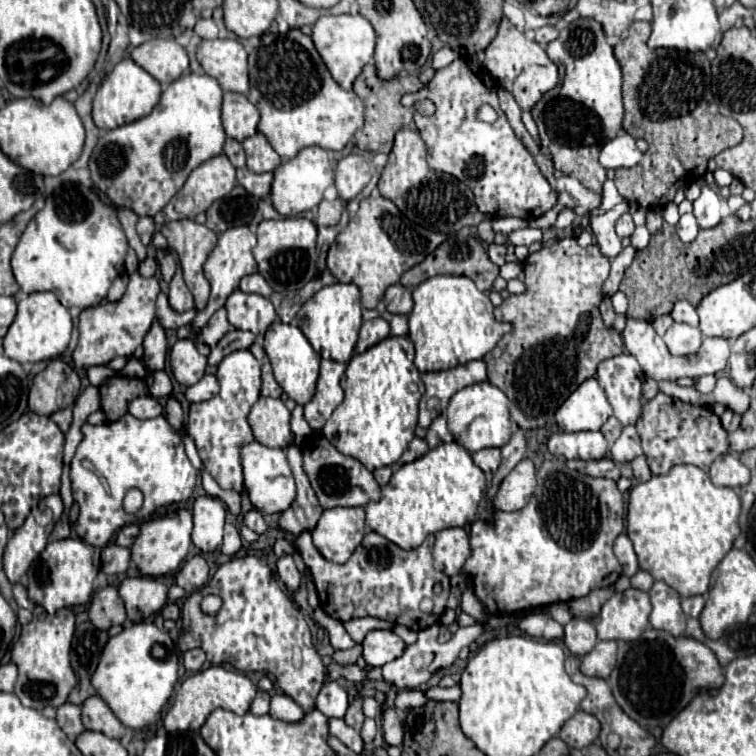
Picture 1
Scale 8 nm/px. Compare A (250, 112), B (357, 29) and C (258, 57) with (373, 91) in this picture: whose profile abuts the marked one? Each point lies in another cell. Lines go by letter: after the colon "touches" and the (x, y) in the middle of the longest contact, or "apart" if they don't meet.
A: apart
B: touches (360, 73)
C: touches (364, 108)

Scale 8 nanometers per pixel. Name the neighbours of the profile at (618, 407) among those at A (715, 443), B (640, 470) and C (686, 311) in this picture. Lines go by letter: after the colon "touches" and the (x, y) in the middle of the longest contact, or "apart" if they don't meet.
A: touches (639, 417)
B: apart
C: apart

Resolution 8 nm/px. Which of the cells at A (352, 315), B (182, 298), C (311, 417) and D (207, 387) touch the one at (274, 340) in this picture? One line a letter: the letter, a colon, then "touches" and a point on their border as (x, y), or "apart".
A: touches (307, 339)
B: apart
C: touches (315, 384)
D: apart

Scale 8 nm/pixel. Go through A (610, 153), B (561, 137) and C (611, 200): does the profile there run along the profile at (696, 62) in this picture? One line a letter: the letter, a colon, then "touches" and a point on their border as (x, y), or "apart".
A: touches (630, 166)
B: touches (621, 90)
C: touches (618, 190)

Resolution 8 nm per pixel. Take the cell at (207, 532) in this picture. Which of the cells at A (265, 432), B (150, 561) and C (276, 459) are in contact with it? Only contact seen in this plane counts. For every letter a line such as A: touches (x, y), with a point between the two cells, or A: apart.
A: apart
B: touches (192, 527)
C: apart

